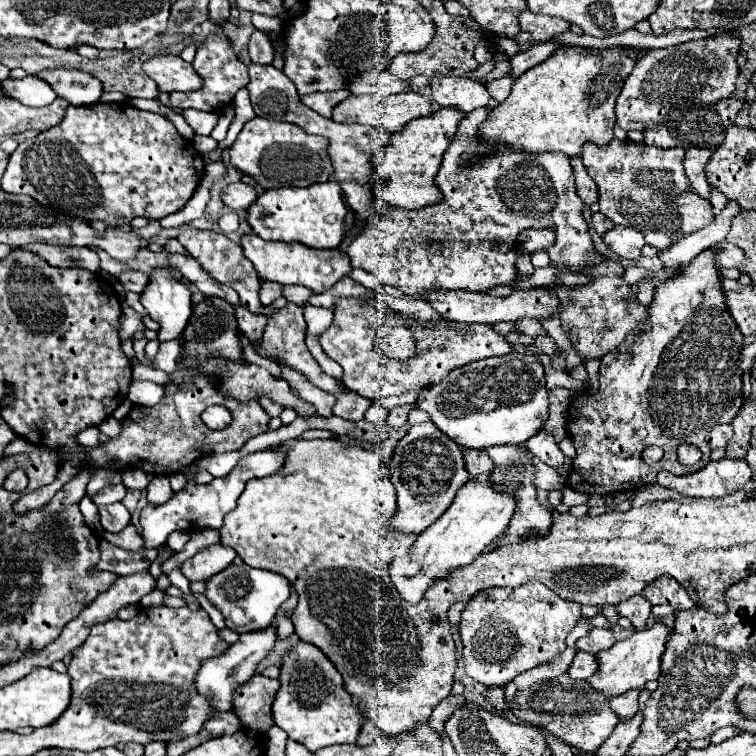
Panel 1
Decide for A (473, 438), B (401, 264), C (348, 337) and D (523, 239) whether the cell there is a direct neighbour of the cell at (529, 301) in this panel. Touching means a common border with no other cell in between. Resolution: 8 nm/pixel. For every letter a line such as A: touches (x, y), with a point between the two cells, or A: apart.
A: apart
B: touches (456, 289)
C: touches (468, 323)
D: apart

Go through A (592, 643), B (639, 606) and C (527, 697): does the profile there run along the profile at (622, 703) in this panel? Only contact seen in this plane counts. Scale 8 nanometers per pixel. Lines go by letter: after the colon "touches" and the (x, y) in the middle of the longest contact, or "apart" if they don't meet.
A: apart
B: apart
C: touches (613, 711)

